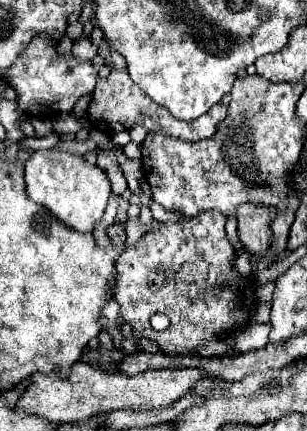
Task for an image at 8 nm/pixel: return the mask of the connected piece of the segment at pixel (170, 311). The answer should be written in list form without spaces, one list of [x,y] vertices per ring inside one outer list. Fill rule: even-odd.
[[[203,211],[193,219],[183,219],[181,223],[163,223],[147,231],[135,245],[127,247],[117,257],[115,269],[117,285],[113,297],[121,305],[121,319],[131,327],[131,335],[155,341],[163,353],[177,355],[199,351],[211,339],[241,329],[251,317],[255,303],[255,289],[251,287],[253,279],[235,269],[235,249],[227,239],[225,215],[221,215],[221,211]],[[153,313],[167,315],[171,325],[165,331],[153,331],[149,325],[149,317]]]

